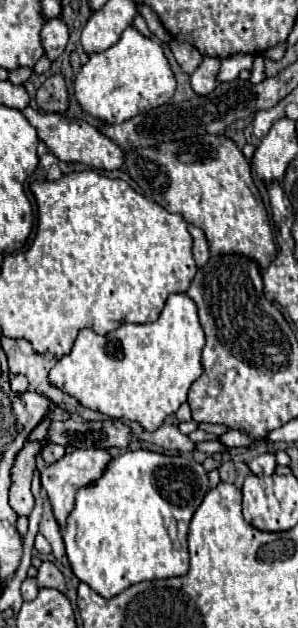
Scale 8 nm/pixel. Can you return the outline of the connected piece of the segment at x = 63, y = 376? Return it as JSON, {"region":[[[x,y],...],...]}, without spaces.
{"region":[[[174,293],[168,297],[166,307],[156,323],[146,323],[146,325],[124,323],[108,335],[98,335],[92,329],[82,329],[70,355],[62,357],[50,369],[48,383],[74,397],[82,407],[100,411],[112,419],[136,421],[146,431],[156,431],[164,423],[164,419],[176,413],[176,409],[186,401],[192,381],[202,375],[200,357],[204,343],[206,339],[198,321],[198,311],[194,301],[184,293]]]}

